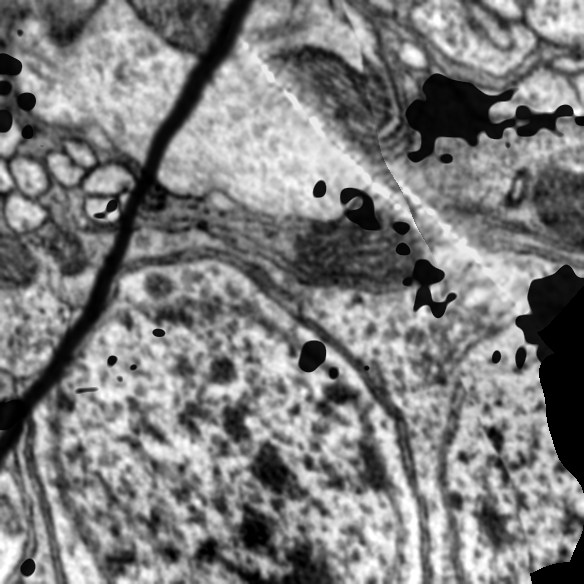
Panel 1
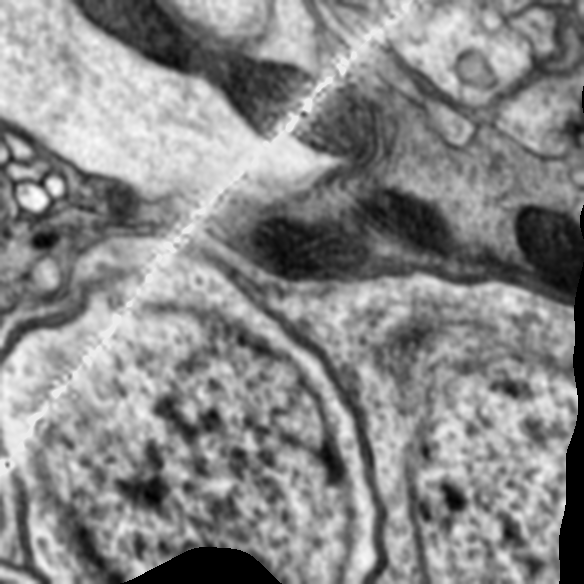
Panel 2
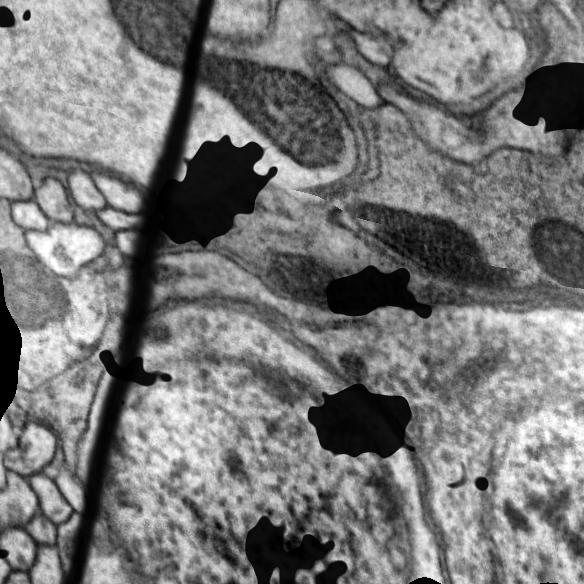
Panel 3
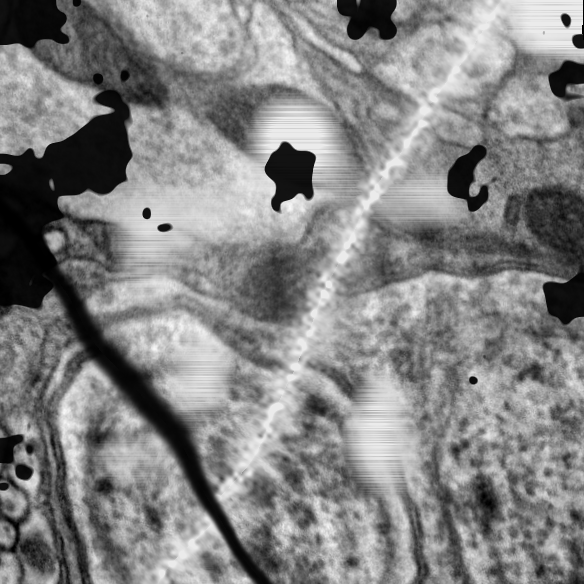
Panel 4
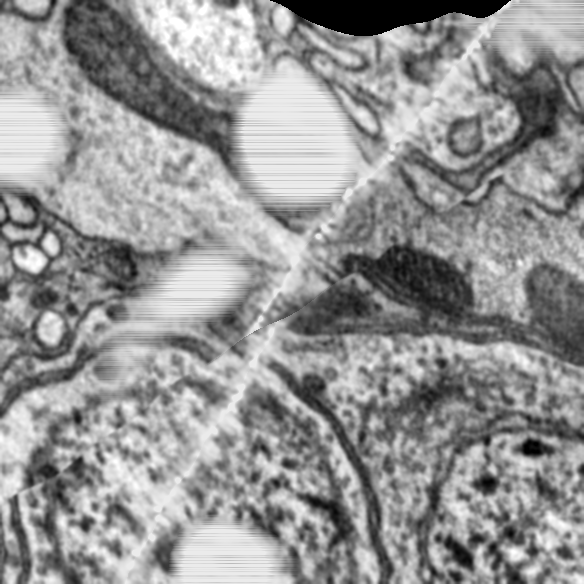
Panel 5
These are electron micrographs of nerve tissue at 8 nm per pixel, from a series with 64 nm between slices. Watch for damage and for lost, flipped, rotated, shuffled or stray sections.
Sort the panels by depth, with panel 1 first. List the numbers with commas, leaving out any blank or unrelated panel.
1, 4, 2, 5, 3

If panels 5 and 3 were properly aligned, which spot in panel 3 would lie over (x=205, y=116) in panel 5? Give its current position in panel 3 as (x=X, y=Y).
(x=216, y=64)

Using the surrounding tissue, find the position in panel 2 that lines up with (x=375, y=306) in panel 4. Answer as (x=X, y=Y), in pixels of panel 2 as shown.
(x=366, y=296)

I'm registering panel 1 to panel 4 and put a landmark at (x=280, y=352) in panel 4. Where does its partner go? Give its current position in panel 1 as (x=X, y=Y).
(x=316, y=315)

